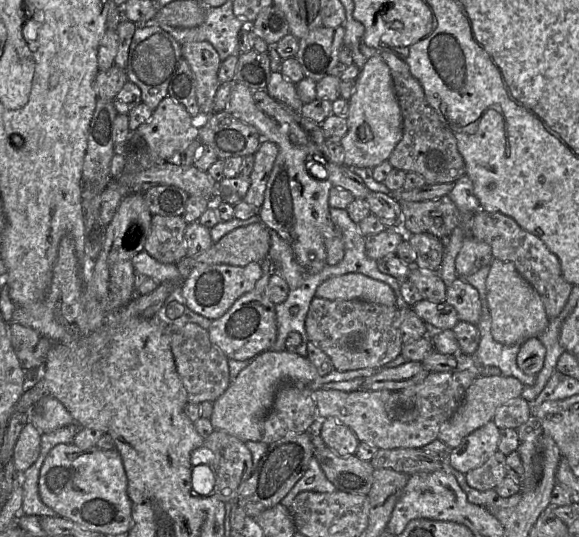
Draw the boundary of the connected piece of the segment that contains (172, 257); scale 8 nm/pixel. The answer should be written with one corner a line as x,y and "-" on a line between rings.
152,215
150,233
144,245
144,251
157,261
164,264
177,264
187,255
185,229
188,223
183,215
162,216

